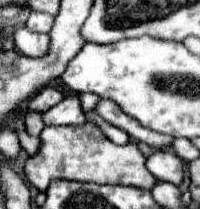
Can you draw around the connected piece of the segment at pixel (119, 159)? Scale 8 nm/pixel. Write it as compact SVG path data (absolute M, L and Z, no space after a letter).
M69 125L69 127L45 127L41 131L41 151L35 157L27 159L25 175L39 191L45 191L51 181L65 179L65 181L87 181L87 183L117 183L117 185L131 185L139 189L151 189L155 185L155 177L145 167L145 155L137 149L133 141L127 145L115 145L109 141L103 131L93 125Z

